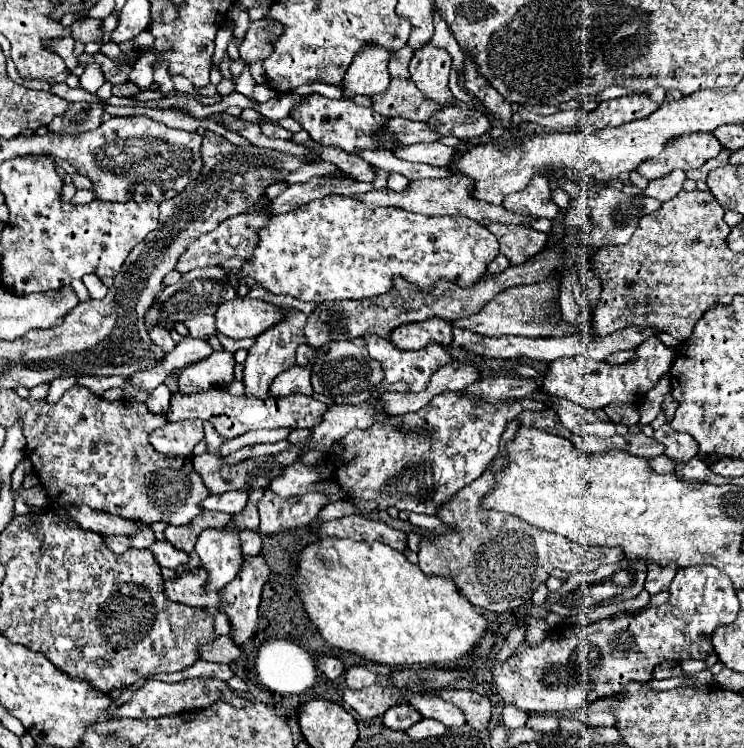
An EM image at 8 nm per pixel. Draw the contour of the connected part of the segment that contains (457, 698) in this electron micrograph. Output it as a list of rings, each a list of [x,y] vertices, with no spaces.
[[[440,690],[438,694],[464,712],[468,726],[472,726],[476,730],[488,728],[490,718],[492,718],[492,712],[490,712],[492,706],[486,696],[480,696],[470,690]]]

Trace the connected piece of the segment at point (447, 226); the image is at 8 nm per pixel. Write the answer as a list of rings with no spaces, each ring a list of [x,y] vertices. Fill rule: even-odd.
[[[326,196],[286,214],[274,214],[270,224],[260,230],[260,242],[254,256],[244,264],[242,276],[252,276],[272,294],[290,294],[298,300],[360,300],[380,296],[390,290],[394,276],[404,276],[408,282],[428,292],[440,278],[448,278],[458,286],[472,286],[484,274],[486,266],[498,256],[496,236],[476,220],[464,216],[424,216],[392,206],[370,208],[360,200],[346,196]]]

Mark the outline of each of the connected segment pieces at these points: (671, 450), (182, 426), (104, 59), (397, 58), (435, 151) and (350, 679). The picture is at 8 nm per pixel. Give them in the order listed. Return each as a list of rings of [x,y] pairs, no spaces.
[[[666,422],[664,426],[660,426],[660,428],[654,432],[654,440],[656,440],[656,442],[662,442],[662,444],[666,446],[664,454],[672,456],[676,462],[686,462],[686,460],[690,460],[692,456],[698,454],[696,440],[694,440],[690,434],[672,430],[670,422]]]
[[[182,420],[166,422],[166,426],[150,434],[150,444],[166,456],[192,456],[194,446],[204,438],[202,422]]]
[[[98,52],[96,56],[86,56],[86,54],[82,54],[78,60],[80,60],[80,64],[78,64],[78,68],[74,70],[76,76],[80,76],[80,74],[84,72],[84,66],[86,66],[86,64],[98,62],[98,64],[102,66],[104,76],[106,76],[108,82],[112,82],[112,84],[124,84],[124,82],[128,80],[130,68],[118,68],[118,66],[116,66],[112,60],[108,60],[108,56],[104,56],[102,52]]]
[[[405,45],[394,55],[391,55],[391,59],[388,65],[391,79],[392,78],[406,79],[410,77],[408,66],[412,56],[413,51],[408,45]]]
[[[428,142],[428,144],[412,144],[400,150],[394,150],[394,156],[408,160],[408,162],[424,162],[432,166],[450,166],[454,162],[456,148],[444,146],[440,142]]]
[[[354,666],[354,668],[348,668],[348,672],[346,672],[346,684],[348,684],[348,688],[352,688],[352,690],[368,688],[368,686],[372,686],[376,680],[378,680],[378,676],[376,676],[374,672],[366,670],[364,666]]]

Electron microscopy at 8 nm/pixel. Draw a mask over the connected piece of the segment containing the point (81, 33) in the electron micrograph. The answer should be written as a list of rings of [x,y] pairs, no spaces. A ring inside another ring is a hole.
[[[84,18],[72,24],[72,38],[84,44],[100,42],[102,40],[102,20],[98,18]]]

